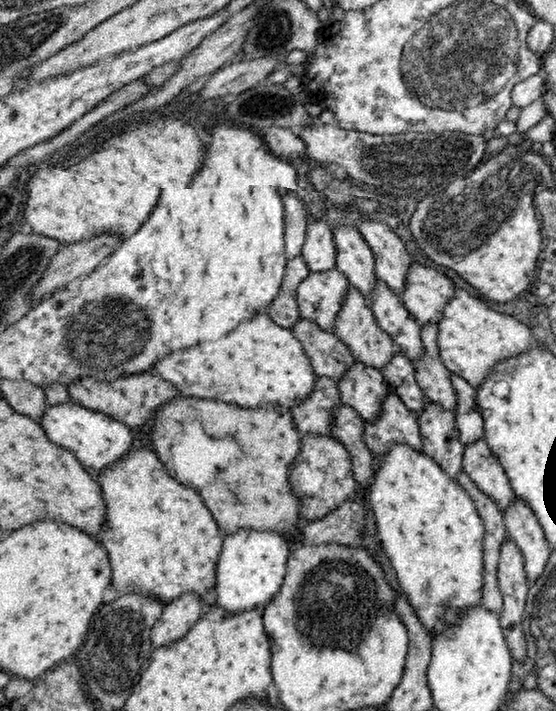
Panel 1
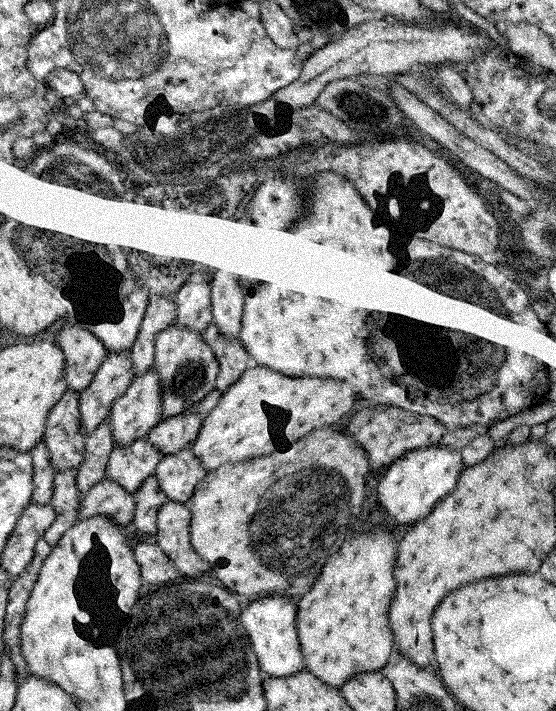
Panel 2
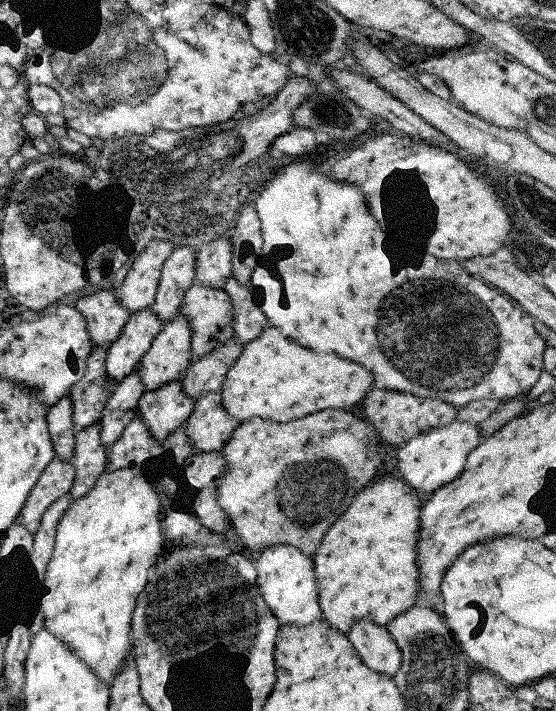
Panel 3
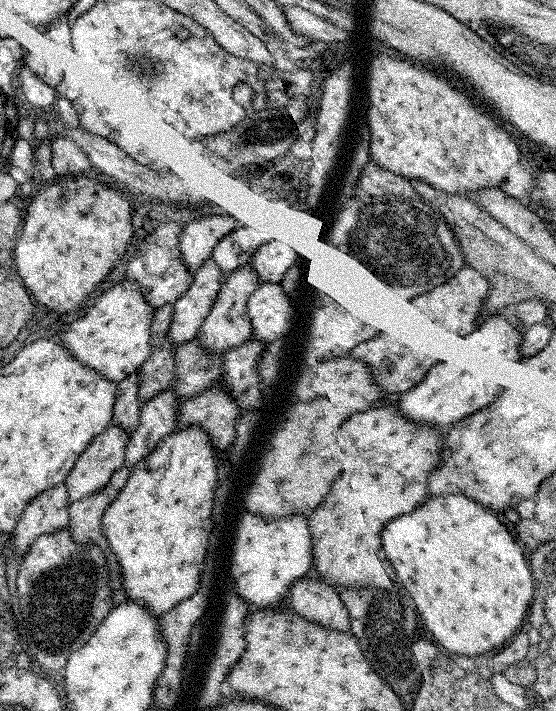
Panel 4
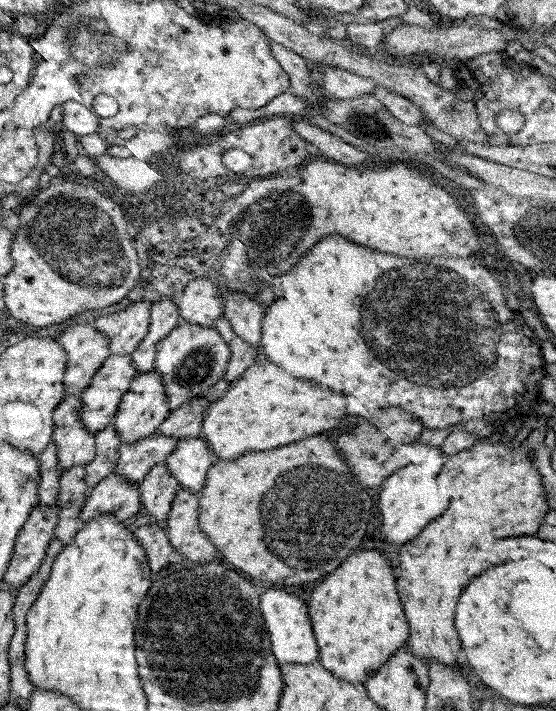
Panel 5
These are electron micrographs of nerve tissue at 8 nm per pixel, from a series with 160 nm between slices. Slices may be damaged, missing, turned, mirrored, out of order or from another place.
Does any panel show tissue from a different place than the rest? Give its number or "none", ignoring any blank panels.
none

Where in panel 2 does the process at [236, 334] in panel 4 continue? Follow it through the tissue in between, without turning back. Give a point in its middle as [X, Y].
[140, 407]

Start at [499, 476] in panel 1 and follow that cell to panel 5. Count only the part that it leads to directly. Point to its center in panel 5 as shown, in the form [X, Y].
[34, 537]

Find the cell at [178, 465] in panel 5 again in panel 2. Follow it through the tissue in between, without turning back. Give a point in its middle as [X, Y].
[177, 474]

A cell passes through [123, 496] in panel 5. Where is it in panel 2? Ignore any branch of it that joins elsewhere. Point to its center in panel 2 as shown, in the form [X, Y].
[107, 498]

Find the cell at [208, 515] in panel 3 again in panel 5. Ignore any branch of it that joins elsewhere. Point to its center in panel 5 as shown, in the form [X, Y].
[182, 528]

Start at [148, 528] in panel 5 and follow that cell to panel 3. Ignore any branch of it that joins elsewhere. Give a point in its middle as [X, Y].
[179, 527]

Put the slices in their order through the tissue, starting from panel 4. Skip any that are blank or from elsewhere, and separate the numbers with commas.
4, 1, 3, 2, 5

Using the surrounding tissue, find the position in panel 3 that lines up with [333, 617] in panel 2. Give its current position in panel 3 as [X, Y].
[345, 586]

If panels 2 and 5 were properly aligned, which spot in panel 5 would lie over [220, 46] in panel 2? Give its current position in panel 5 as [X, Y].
[204, 55]

